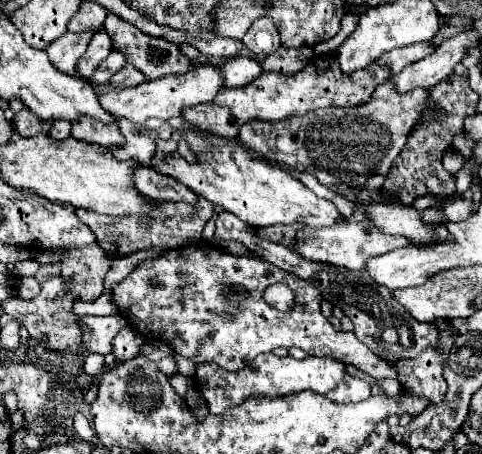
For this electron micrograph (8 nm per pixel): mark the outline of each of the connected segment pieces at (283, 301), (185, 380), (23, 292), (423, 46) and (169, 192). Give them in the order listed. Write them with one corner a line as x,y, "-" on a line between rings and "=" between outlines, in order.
272,285
272,287
266,289
264,299
270,305
286,305
286,307
290,307
292,299
294,299
294,293
286,285
=
180,374
171,376
169,379
172,387
174,387
174,390
180,395
180,397
185,397
188,387
193,385
192,378
=
10,277
10,281
22,299
34,299
42,287
34,277
=
432,41
416,43
416,45
408,45
408,47
400,47
400,49
392,49
392,51
388,51
386,55
382,55
378,59
378,65
388,65
392,73
400,73
408,63
424,59
424,55
432,53
434,49
436,49
436,45
=
140,167
134,177
136,189
154,200
164,201
186,201
186,203
196,203
198,195
182,185
176,179
170,179
168,175
158,173
152,167

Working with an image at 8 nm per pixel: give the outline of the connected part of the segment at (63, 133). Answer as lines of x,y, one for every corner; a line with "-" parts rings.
62,119
58,121
54,121
52,123
52,129
50,129
50,133
48,133
52,139
66,139
66,137
70,137
70,123
64,123

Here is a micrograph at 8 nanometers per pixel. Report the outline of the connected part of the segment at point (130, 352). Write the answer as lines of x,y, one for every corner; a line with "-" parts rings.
120,331
112,341
112,351
120,361
126,361
132,357
138,357
144,345
146,345
146,339
142,335
136,335
134,331

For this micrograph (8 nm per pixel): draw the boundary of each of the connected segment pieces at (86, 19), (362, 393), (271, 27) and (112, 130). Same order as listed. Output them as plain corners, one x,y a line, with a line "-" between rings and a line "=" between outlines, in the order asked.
82,1
78,13
68,23
68,31
92,33
92,31
98,31
102,27
102,23
104,23
104,7
98,7
92,1
=
348,375
332,391
328,391
326,397
332,401
342,401
342,403
358,403
370,397
370,385
358,377
=
268,17
256,19
252,23
252,27
246,31
242,41
258,57
260,55
266,57
266,55
274,53
280,47
280,35
276,31
276,25
=
84,119
84,123
76,123
76,127
72,127
72,137
78,141
96,143
104,147
120,143
120,131
116,131
116,127
104,127
102,123
92,123
92,119

